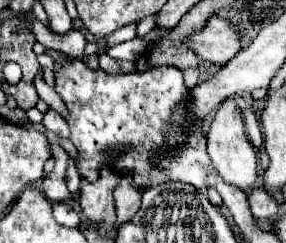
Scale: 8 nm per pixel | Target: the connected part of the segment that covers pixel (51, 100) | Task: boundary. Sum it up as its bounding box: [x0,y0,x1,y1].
[35,74,67,116]

